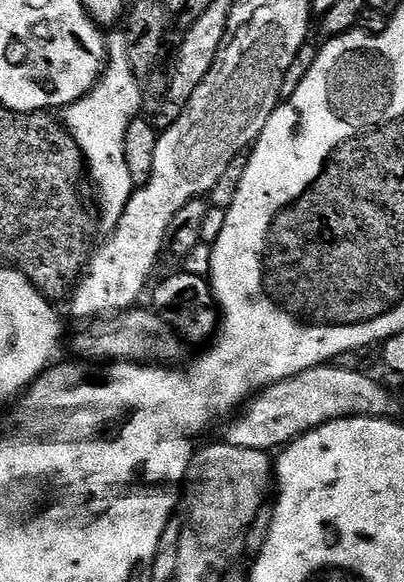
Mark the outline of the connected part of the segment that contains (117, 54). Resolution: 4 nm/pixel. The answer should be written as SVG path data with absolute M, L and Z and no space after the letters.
M114 31L118 32L106 36L106 70L98 83L88 95L81 96L75 104L67 104L64 109L66 128L80 146L89 183L91 180L98 191L97 211L100 213L101 227L103 224L106 230L113 230L118 225L136 187L132 174L128 174L128 162L124 159L124 134L128 134L128 126L139 119L143 111L142 84L132 70L132 62L128 62L125 31Z

